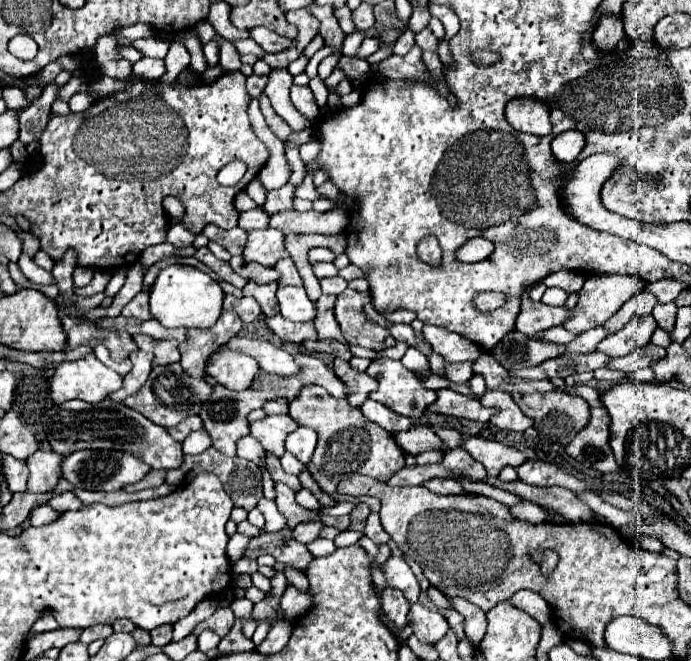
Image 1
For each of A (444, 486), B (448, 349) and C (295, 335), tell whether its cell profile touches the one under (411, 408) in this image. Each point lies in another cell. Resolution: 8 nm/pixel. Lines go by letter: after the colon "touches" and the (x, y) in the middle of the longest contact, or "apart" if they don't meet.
A: apart
B: apart
C: apart

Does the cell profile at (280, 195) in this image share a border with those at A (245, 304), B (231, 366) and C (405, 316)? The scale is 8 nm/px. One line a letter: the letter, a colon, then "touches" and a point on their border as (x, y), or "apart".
A: apart
B: apart
C: apart

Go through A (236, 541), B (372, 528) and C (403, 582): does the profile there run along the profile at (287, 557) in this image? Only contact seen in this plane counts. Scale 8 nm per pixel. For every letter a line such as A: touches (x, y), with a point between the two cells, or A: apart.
A: touches (245, 547)
B: apart
C: apart

